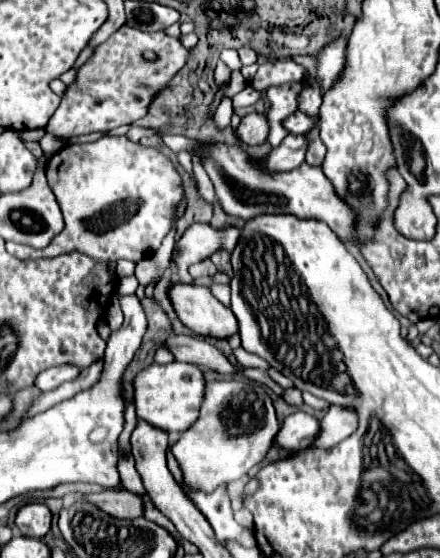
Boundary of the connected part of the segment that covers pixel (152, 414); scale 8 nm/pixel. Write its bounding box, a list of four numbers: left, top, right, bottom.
[133,362,205,432]

